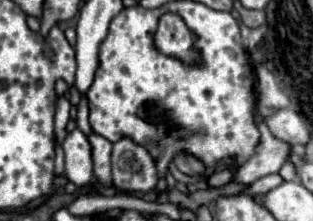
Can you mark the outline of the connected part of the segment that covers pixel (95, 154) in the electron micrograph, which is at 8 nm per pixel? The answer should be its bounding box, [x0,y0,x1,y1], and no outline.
[90,134,112,186]

